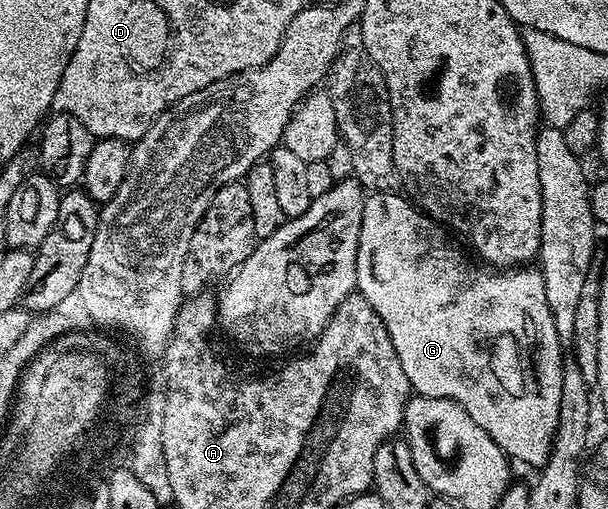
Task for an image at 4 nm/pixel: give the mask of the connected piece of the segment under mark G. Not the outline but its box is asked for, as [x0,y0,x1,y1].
[357,192,565,467]

